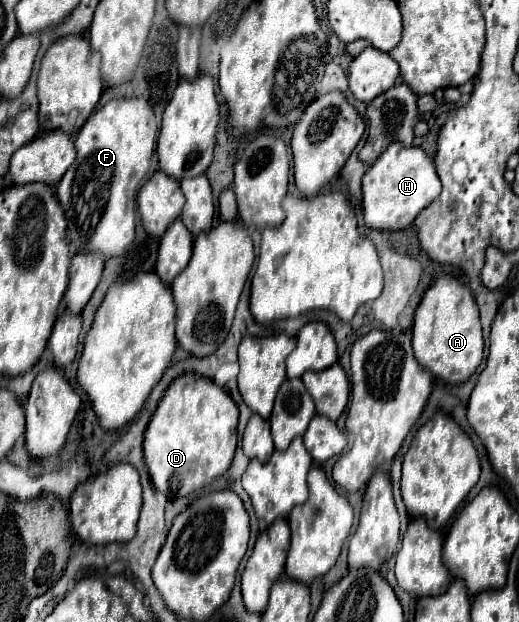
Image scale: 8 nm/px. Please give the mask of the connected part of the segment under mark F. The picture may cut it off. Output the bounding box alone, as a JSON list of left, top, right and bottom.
[56,97,158,257]

